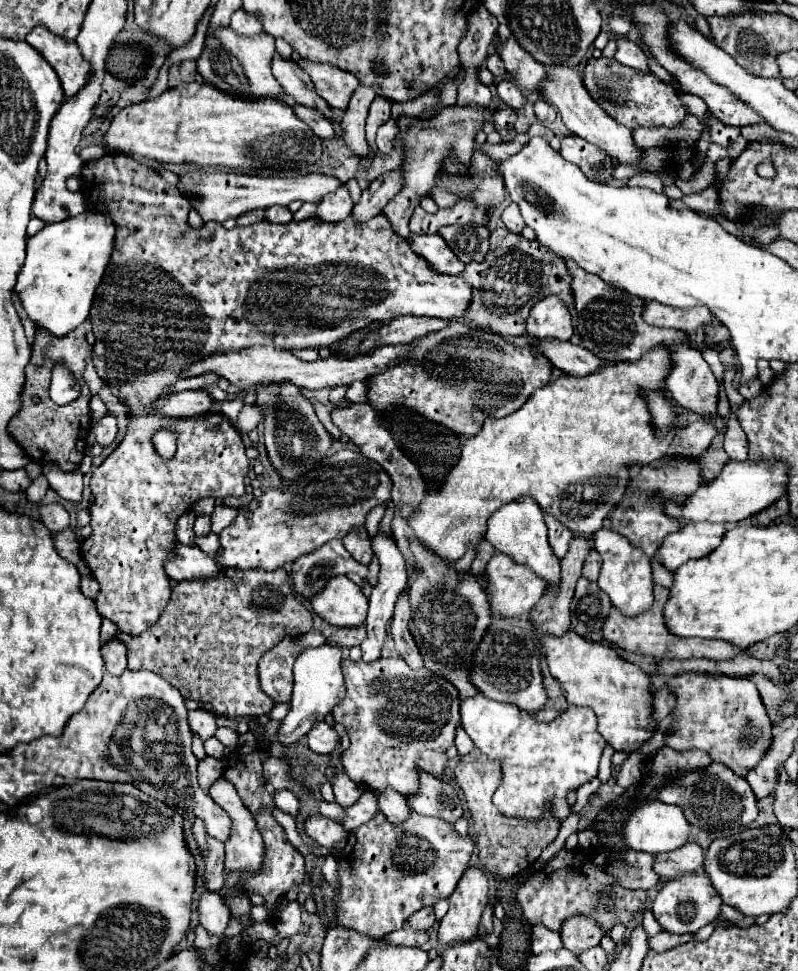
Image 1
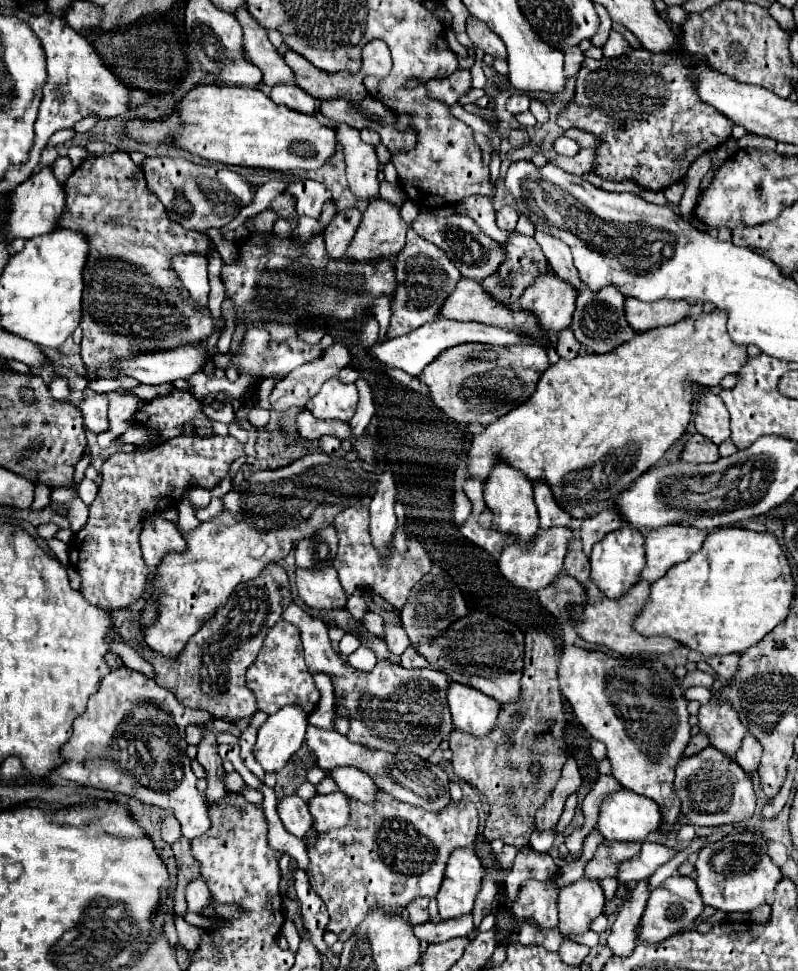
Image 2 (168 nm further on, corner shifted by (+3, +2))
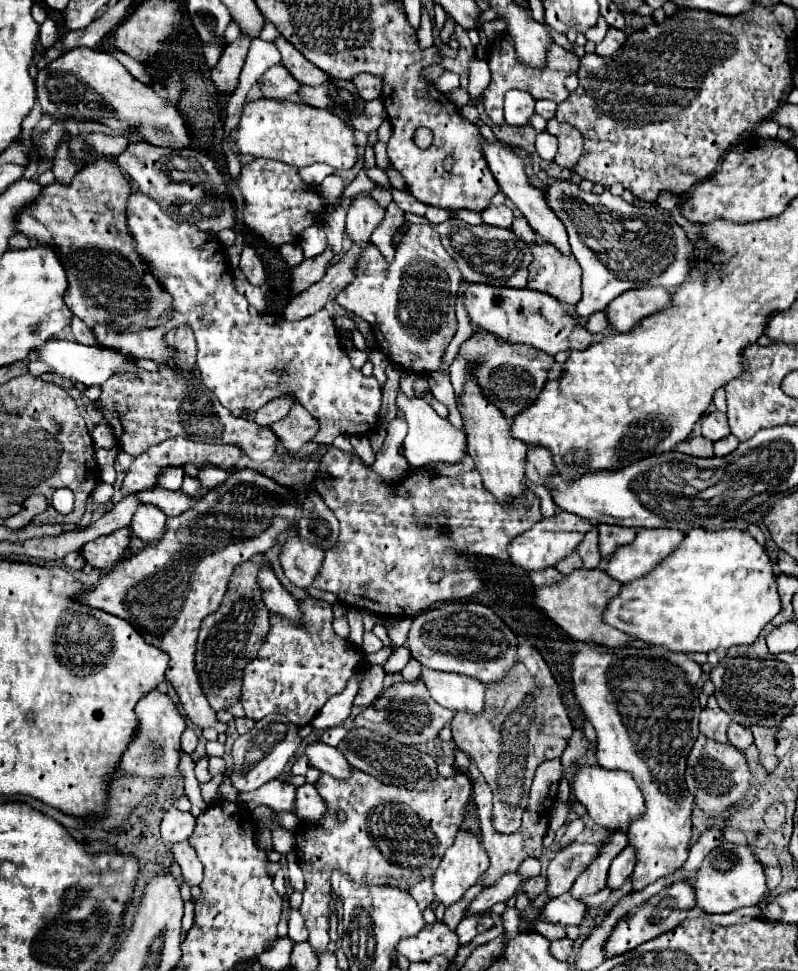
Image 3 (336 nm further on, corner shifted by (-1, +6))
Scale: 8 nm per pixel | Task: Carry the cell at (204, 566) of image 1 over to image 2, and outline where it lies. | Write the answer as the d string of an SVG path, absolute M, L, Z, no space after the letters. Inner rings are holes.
M158 515L148 517L148 521L144 523L140 545L142 545L142 557L152 571L158 569L160 561L164 561L168 553L184 553L188 549L176 525Z

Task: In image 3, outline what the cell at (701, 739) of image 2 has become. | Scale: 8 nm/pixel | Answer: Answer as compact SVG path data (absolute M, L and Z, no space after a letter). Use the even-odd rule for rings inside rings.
M708 697L708 703L706 707L702 709L702 715L700 715L700 733L706 735L708 739L714 739L718 743L728 743L728 737L726 737L726 729L728 729L728 723L732 719L718 707L716 703L716 697Z

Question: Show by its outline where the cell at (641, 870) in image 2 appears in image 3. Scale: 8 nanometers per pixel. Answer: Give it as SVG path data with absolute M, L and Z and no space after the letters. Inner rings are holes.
M624 847L622 853L618 853L618 857L612 861L610 869L608 869L608 889L620 889L624 885L624 881L632 875L634 869L634 847Z

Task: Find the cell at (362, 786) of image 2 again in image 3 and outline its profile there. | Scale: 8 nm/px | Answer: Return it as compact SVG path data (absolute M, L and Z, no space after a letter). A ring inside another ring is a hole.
M314 741L306 747L306 757L310 761L312 767L316 767L318 771L322 773L328 773L336 779L346 779L352 775L352 767L350 763L342 757L342 753L332 747L332 745L326 745L322 741Z

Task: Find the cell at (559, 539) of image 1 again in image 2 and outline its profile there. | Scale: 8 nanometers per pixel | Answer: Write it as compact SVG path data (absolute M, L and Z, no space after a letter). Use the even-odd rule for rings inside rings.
M534 483L534 501L538 507L538 515L540 515L540 529L572 525L572 517L556 505L552 491L548 489L546 483Z

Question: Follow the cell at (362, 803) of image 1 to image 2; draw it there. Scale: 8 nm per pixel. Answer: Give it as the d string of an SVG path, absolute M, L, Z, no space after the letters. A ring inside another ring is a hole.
M338 791L330 795L316 795L308 803L314 817L314 829L318 833L328 833L330 829L340 829L350 821L350 799Z

